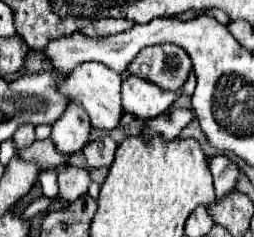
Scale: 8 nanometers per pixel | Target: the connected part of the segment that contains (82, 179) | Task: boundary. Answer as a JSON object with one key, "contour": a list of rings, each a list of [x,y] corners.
{"contour":[[[65,166],[57,170],[59,174],[59,196],[67,202],[73,202],[81,196],[87,194],[91,178],[87,168],[77,168],[77,166]]]}

